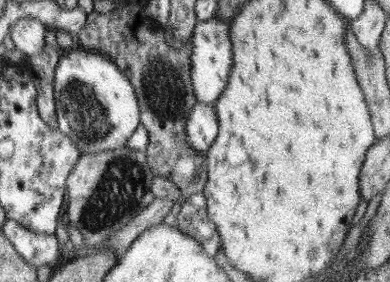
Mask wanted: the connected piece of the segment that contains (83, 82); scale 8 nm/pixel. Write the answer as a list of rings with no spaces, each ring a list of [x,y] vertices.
[[[75,45],[63,50],[54,72],[57,129],[70,137],[81,153],[125,146],[139,127],[140,107],[132,83],[117,64],[96,50]]]

